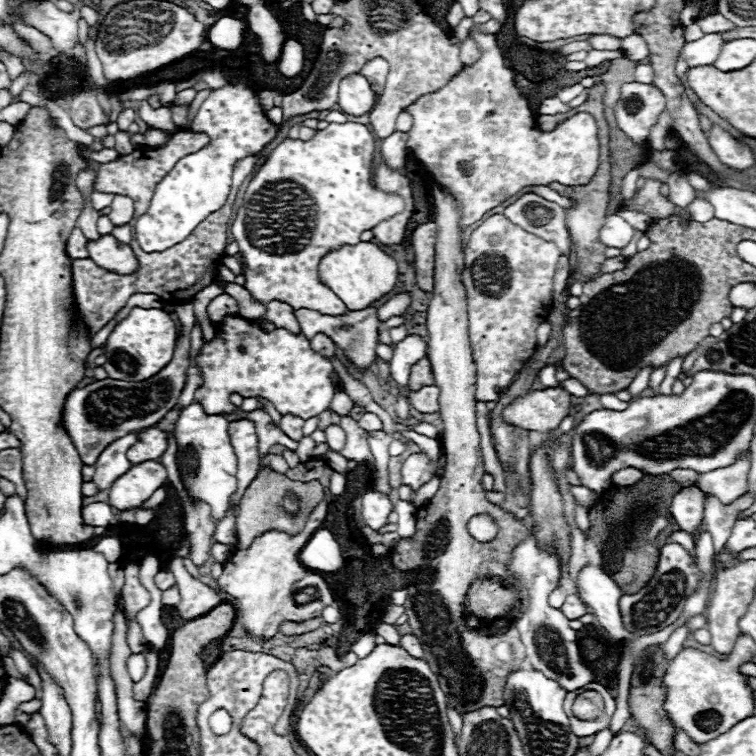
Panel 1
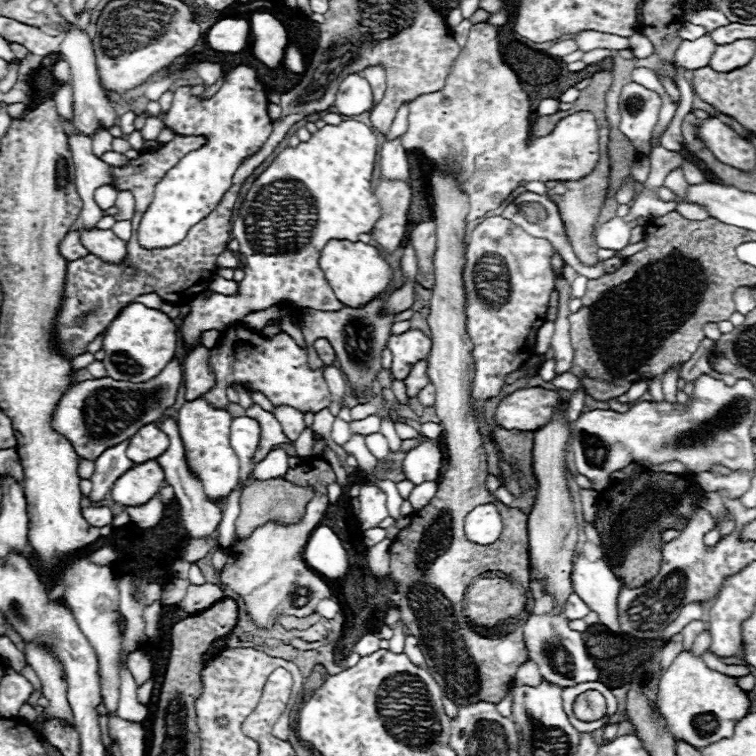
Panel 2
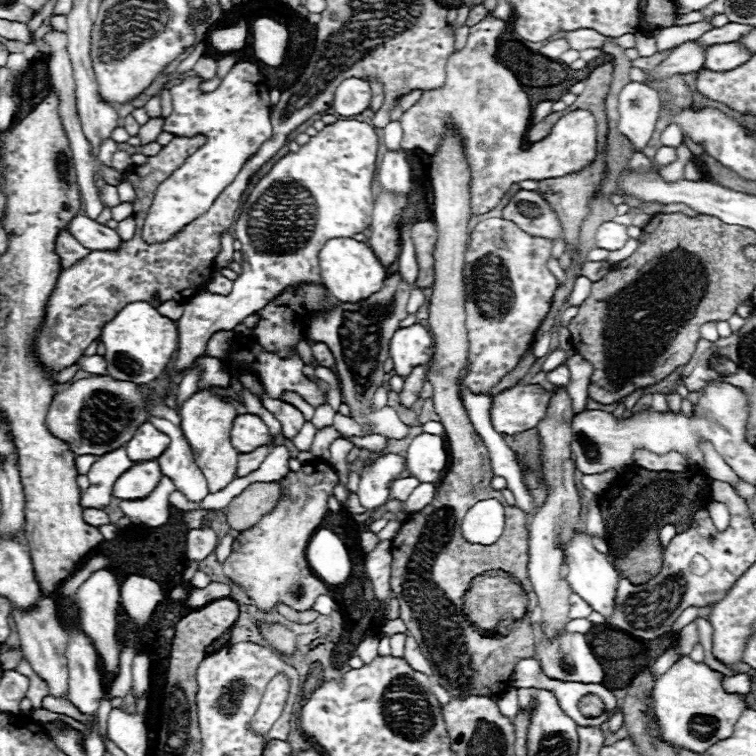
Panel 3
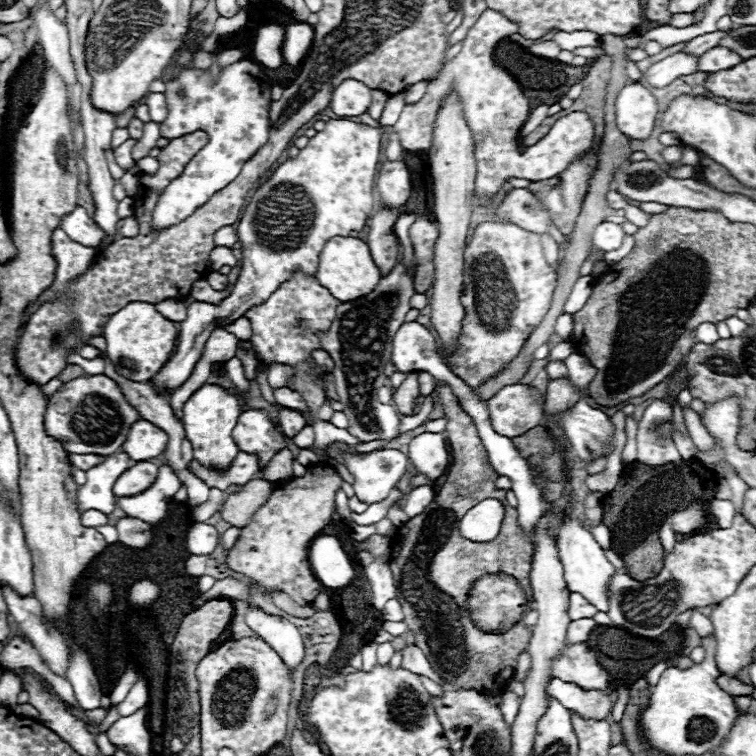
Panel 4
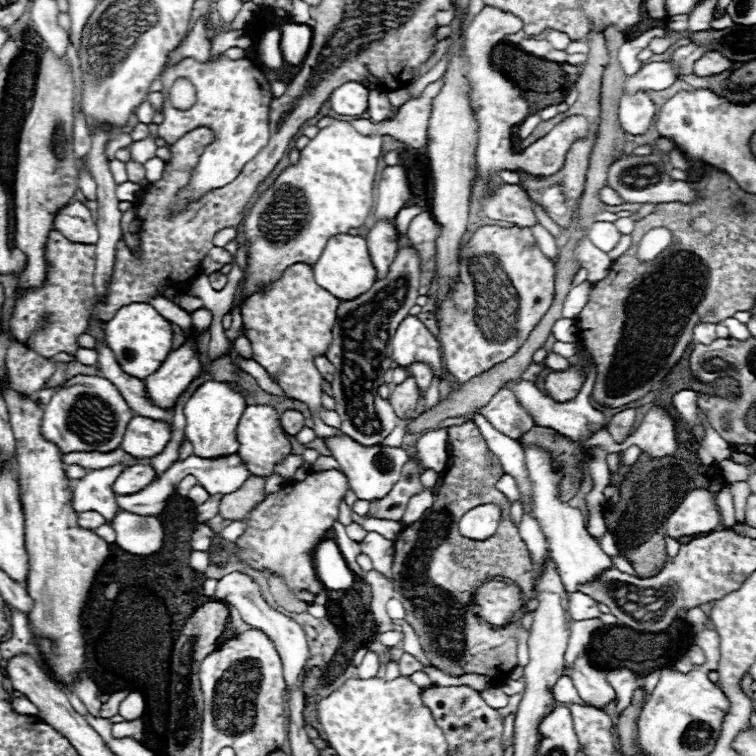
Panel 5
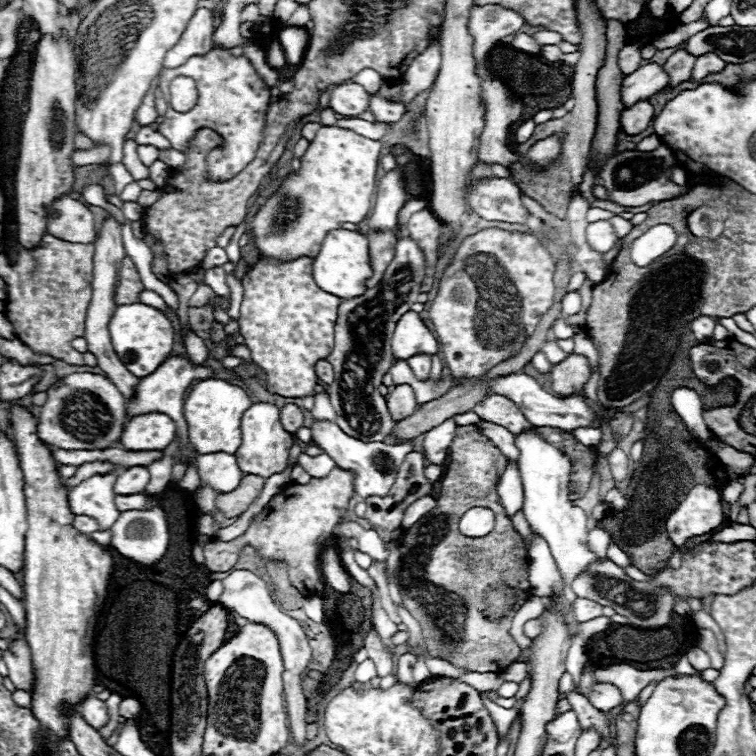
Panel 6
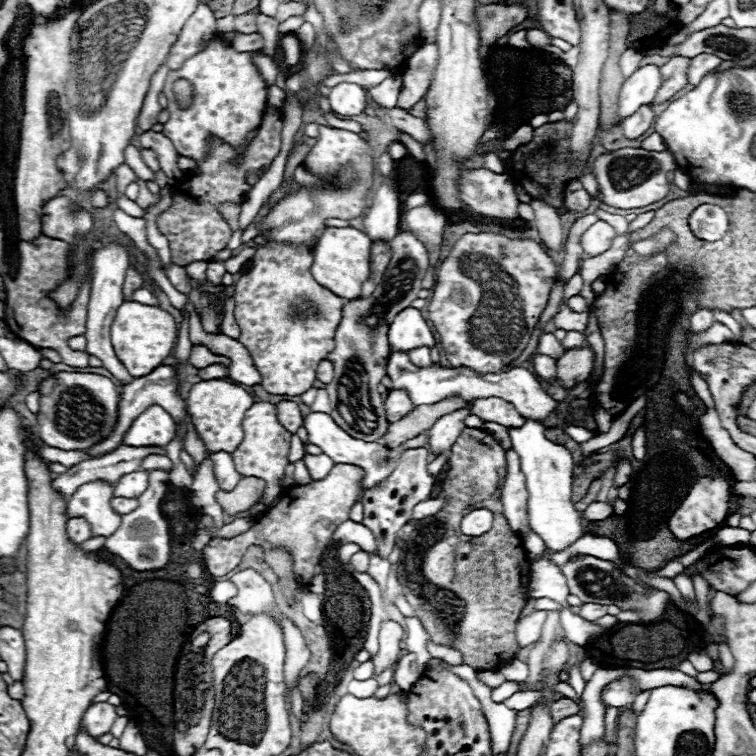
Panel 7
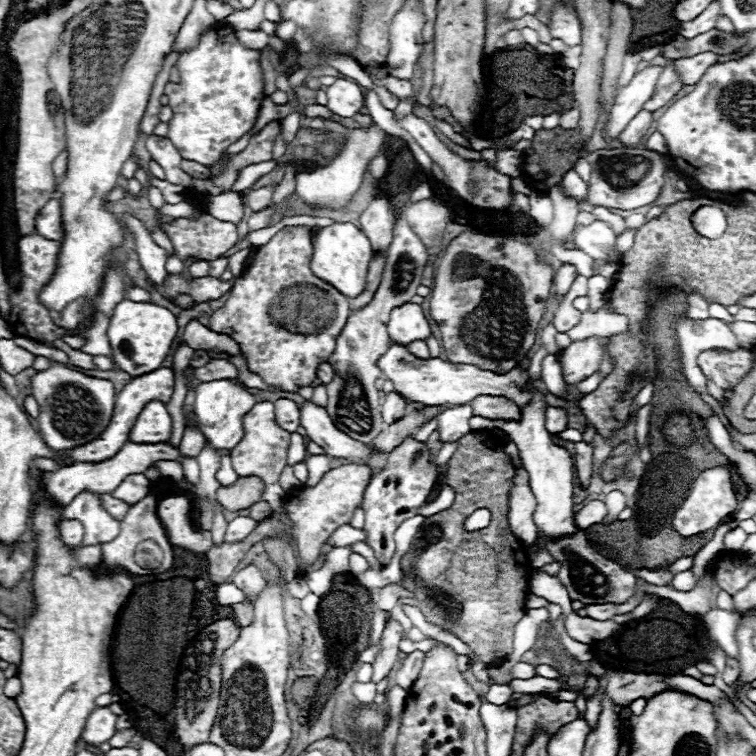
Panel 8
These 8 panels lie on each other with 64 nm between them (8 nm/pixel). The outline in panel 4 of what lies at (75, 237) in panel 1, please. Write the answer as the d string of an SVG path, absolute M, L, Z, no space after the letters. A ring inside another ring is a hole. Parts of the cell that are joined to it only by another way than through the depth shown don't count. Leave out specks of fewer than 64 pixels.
M58 228L58 230L54 230L54 234L52 234L52 256L54 256L54 260L56 260L56 264L58 264L54 284L38 298L38 302L34 302L34 304L26 310L26 312L28 312L28 316L24 316L26 320L38 310L40 304L44 304L46 300L50 300L50 298L54 298L56 294L60 294L66 280L80 276L80 274L88 268L88 264L92 262L92 258L96 256L96 250L94 250L94 248L88 248L88 246L82 246L82 244L78 244L78 242L74 242L74 240L70 240L70 238L66 236L66 232Z

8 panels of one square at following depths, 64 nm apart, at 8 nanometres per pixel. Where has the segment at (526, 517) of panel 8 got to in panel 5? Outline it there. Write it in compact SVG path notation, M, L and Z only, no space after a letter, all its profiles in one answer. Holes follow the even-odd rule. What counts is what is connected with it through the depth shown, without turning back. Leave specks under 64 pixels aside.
M504 474L504 476L498 480L496 488L498 488L506 498L508 498L508 502L514 502L514 500L518 500L518 498L520 498L520 496L518 496L518 488L516 488L514 478L512 478L512 476L508 476L508 474Z

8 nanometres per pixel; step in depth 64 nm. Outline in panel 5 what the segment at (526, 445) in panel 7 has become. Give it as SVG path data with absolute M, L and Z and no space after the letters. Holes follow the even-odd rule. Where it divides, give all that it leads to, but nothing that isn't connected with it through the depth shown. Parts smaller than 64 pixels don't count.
M526 446L524 454L526 454L528 476L534 484L534 488L532 488L532 514L540 522L540 530L544 532L546 542L548 542L550 552L552 552L552 558L560 570L562 584L564 584L566 592L572 594L578 590L580 584L596 580L604 570L608 570L612 566L612 560L608 554L602 552L600 544L588 534L582 512L576 508L570 508L568 504L558 500L558 482L562 480L562 474L552 472L548 452Z

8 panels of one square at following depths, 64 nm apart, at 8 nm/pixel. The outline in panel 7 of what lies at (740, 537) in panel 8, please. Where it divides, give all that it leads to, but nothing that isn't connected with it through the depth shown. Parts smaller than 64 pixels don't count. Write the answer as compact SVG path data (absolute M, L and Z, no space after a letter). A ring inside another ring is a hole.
M724 526L722 530L718 530L714 534L714 538L722 544L722 546L736 546L736 544L744 544L748 542L750 538L750 532L744 530L744 528L730 528L730 526Z

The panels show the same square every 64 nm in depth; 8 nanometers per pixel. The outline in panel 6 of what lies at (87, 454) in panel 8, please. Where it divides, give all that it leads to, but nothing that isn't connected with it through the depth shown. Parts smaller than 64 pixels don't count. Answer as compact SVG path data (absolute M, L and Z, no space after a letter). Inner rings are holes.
M176 354L176 356L170 356L166 358L154 374L150 376L144 376L136 388L136 400L132 402L126 402L126 412L128 412L128 418L136 416L136 414L142 414L142 412L166 412L180 428L188 428L186 426L186 420L182 416L182 406L184 406L184 400L186 400L186 390L188 386L192 384L192 380L204 380L204 378L210 378L210 370L208 368L202 368L194 362L188 360L186 354Z

